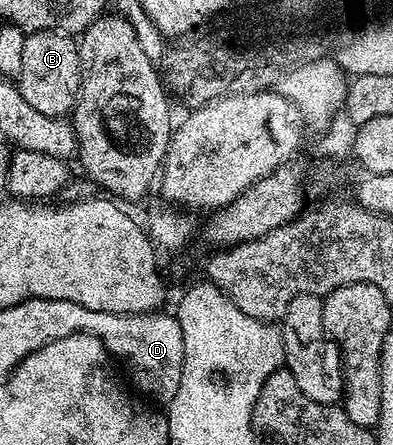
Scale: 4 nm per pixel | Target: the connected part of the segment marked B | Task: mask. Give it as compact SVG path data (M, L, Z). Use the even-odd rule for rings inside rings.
M58 30L26 34L17 84L22 98L35 111L56 119L66 116L74 108L81 78L83 69L80 66L78 42L70 34Z

